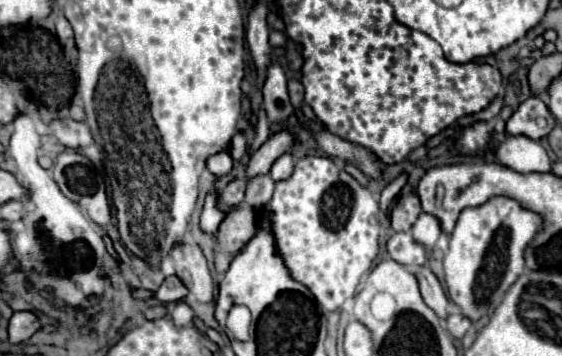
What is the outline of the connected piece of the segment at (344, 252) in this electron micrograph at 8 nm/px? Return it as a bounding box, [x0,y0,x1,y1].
[268,156,378,310]

